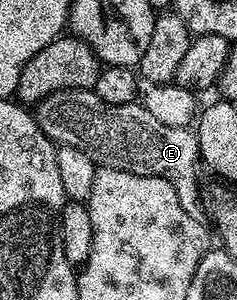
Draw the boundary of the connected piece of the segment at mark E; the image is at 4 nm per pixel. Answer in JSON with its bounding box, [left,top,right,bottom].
[33,90,200,216]

